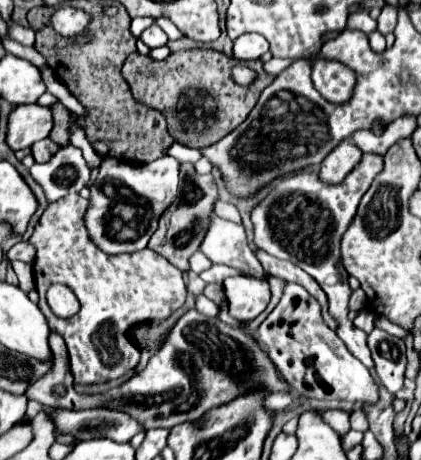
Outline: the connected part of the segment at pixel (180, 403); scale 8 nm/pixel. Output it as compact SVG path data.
M189 310L177 326L167 336L163 348L151 356L147 368L129 378L125 384L111 388L107 394L97 396L83 396L75 392L74 378L71 376L69 356L63 338L53 332L49 336L49 346L53 346L53 368L39 378L35 384L29 386L25 392L27 398L37 400L45 406L53 408L113 408L127 414L133 414L145 428L173 428L183 422L191 422L201 418L201 414L209 412L211 408L223 406L233 402L235 398L267 390L267 392L291 392L291 386L281 378L277 366L271 362L267 350L261 342L237 328L229 326L217 318L207 318L197 310Z

